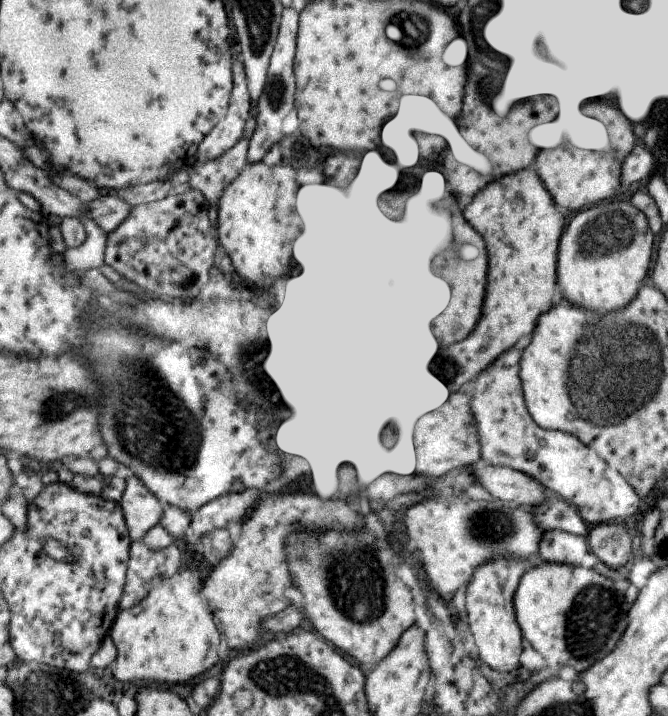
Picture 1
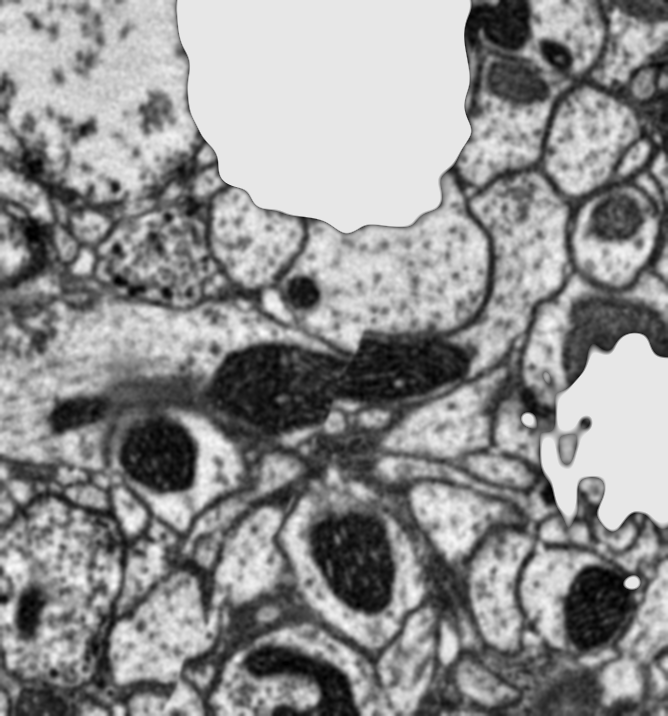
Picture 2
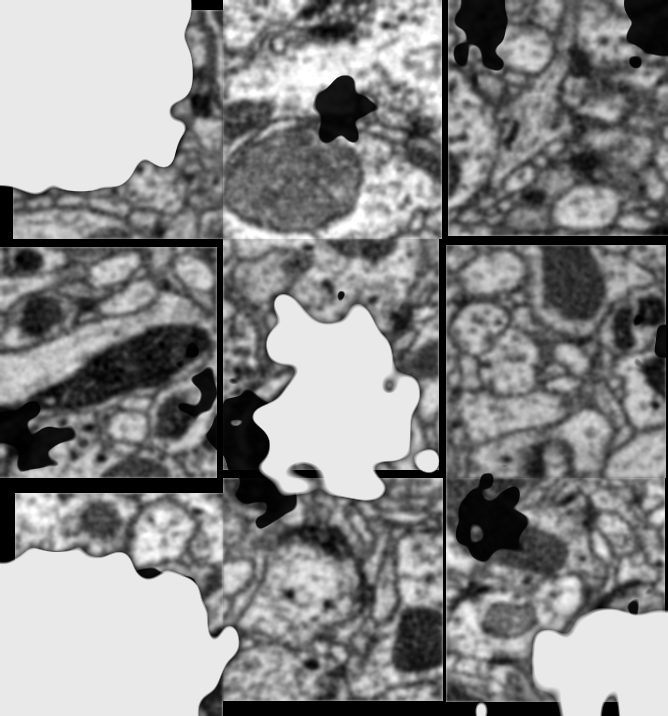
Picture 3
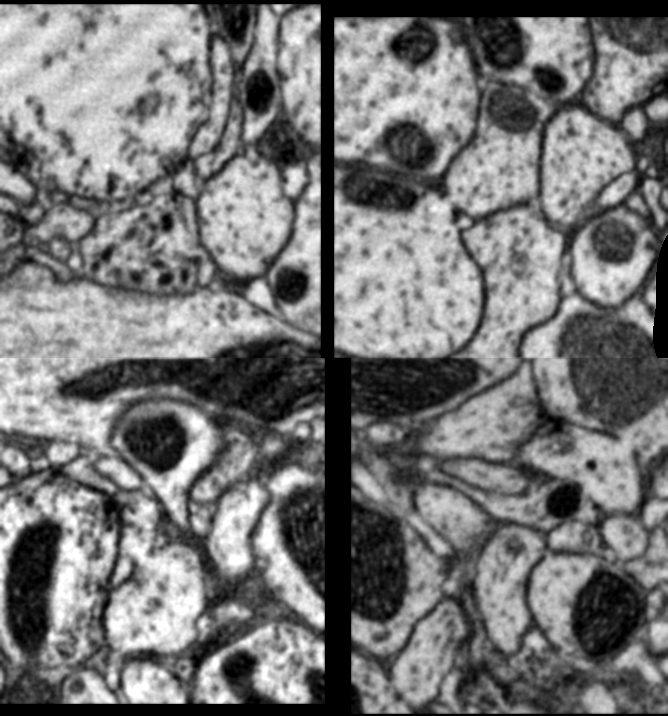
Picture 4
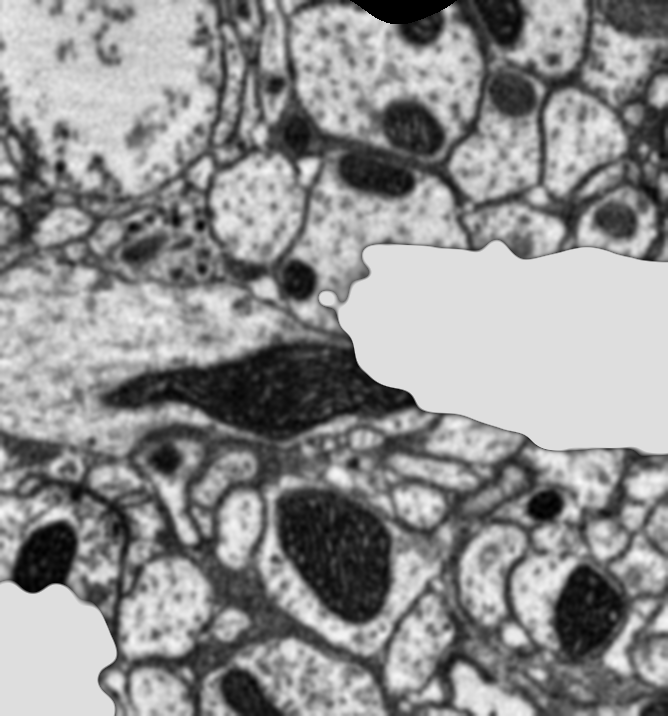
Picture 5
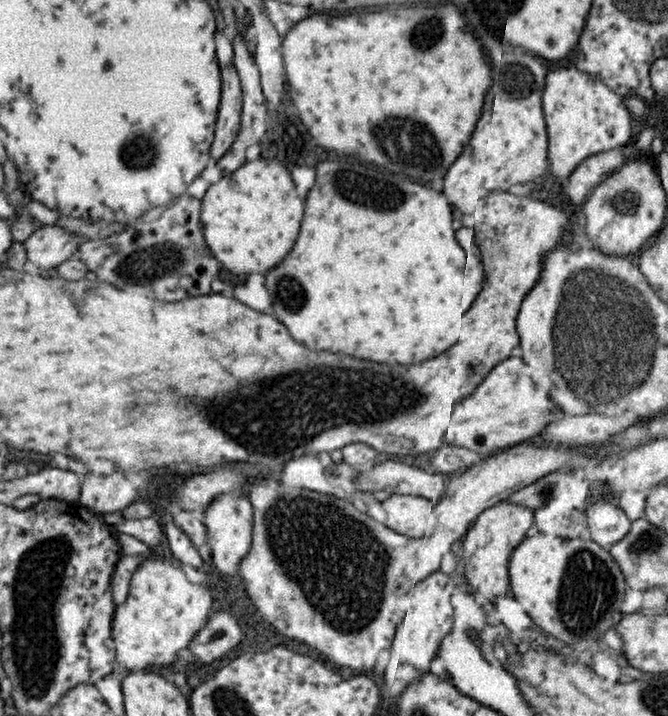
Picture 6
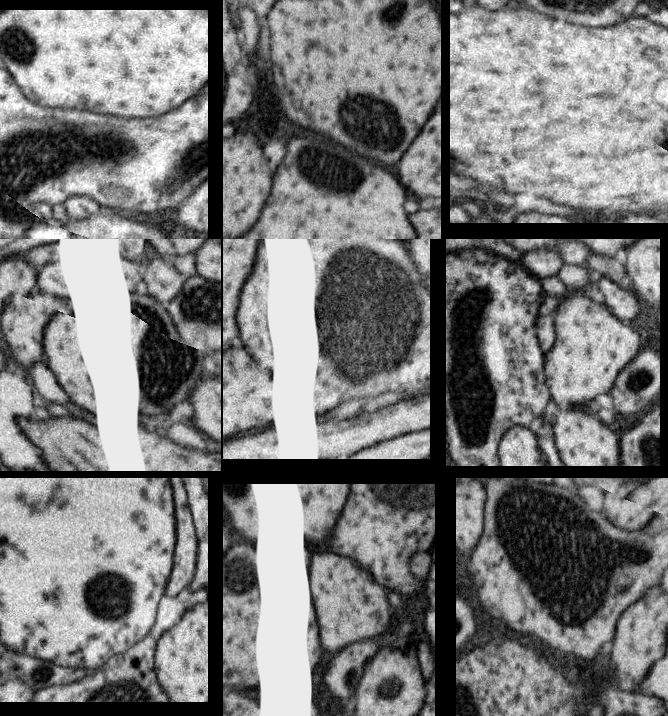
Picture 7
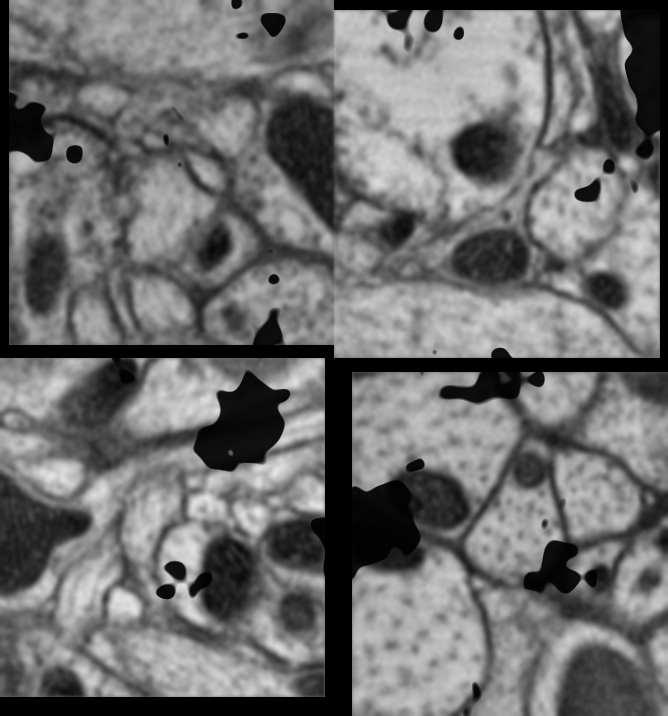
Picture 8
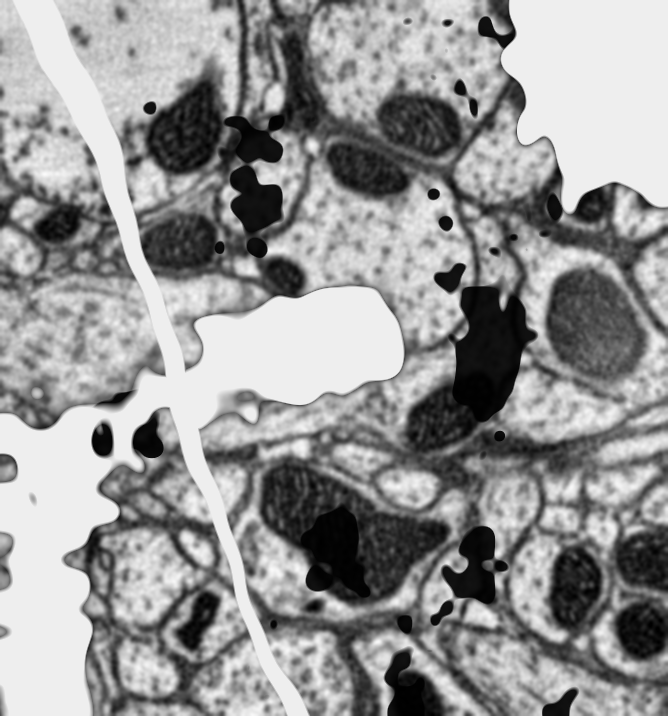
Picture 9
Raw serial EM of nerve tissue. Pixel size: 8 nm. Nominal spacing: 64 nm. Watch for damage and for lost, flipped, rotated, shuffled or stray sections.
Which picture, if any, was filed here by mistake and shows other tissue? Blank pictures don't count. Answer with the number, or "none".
3

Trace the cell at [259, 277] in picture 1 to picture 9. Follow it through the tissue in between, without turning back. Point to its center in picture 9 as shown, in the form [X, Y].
[268, 172]

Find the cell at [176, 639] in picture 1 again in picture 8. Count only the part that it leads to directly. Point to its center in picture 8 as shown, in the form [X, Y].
[168, 207]

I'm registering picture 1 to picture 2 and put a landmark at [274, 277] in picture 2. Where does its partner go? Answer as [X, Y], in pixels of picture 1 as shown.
[279, 265]

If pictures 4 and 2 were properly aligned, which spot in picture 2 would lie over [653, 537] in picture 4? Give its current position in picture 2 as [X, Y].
[641, 527]

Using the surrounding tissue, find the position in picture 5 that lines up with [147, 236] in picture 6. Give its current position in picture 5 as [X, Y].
[151, 222]

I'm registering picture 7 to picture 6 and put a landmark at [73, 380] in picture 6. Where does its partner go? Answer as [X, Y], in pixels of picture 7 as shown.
[519, 122]

